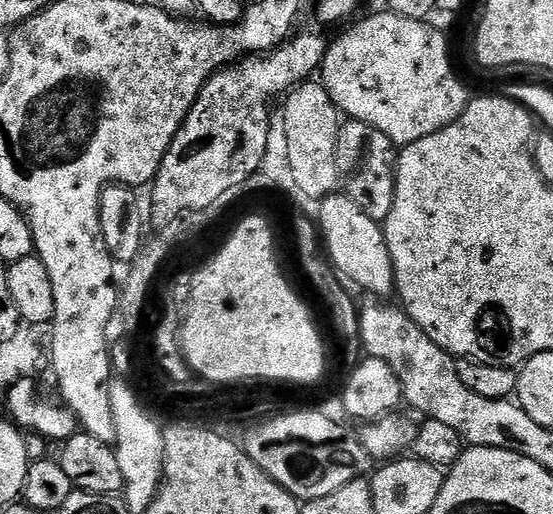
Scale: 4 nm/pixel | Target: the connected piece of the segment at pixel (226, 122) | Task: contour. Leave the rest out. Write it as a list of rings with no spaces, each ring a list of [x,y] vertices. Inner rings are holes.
[[[311,31],[298,35],[266,55],[249,55],[238,63],[222,67],[209,77],[209,81],[195,98],[195,104],[185,117],[181,129],[173,137],[150,188],[152,207],[151,211],[149,207],[149,215],[156,219],[157,224],[167,224],[185,210],[214,208],[214,203],[220,202],[227,189],[232,189],[233,185],[239,185],[246,178],[260,172],[265,145],[268,144],[269,133],[273,128],[271,107],[267,102],[271,95],[282,96],[297,84],[310,80],[314,76],[311,74],[314,71],[316,74],[322,68],[323,55],[329,46],[328,40],[323,40]]]

